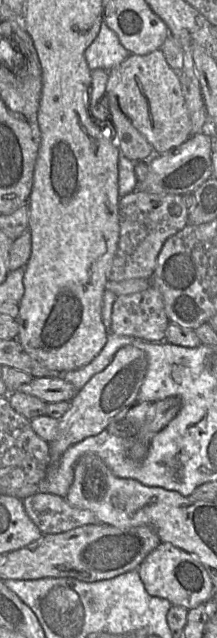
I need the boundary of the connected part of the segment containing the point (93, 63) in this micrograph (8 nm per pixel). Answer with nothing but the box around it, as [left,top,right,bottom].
[85,21,130,70]

